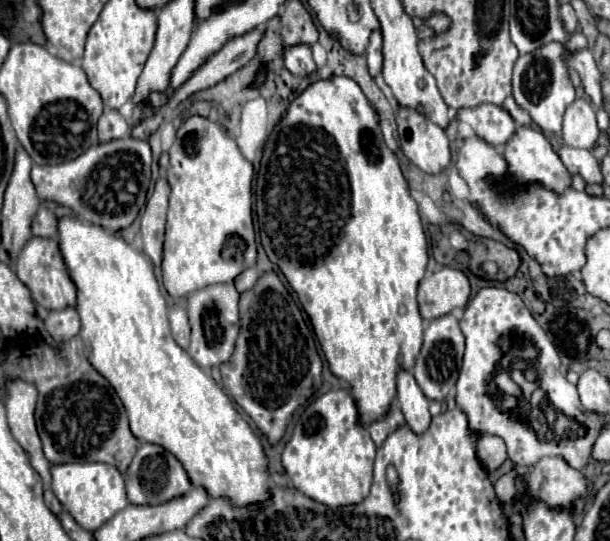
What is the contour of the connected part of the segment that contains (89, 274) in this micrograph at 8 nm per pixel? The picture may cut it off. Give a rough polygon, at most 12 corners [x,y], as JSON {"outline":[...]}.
{"outline":[[75,214],[59,250],[89,362],[131,432],[209,496],[267,456],[169,330],[153,264]]}

